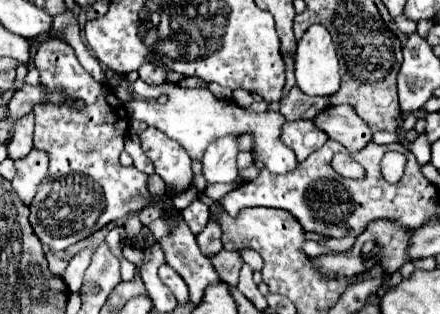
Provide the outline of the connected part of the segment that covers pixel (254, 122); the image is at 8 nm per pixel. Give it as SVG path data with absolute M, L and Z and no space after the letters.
M170 86L170 96L164 104L152 102L152 100L132 100L132 104L126 106L128 116L132 114L134 120L146 122L148 126L154 126L168 134L172 140L180 142L182 148L186 148L188 156L192 160L200 162L200 156L204 156L204 150L208 144L218 140L220 136L226 134L254 134L254 150L260 148L260 160L270 172L276 174L286 174L292 172L298 166L296 154L280 142L280 128L284 124L284 116L280 112L254 112L248 108L238 106L234 100L218 100L208 88L180 88L180 86Z

